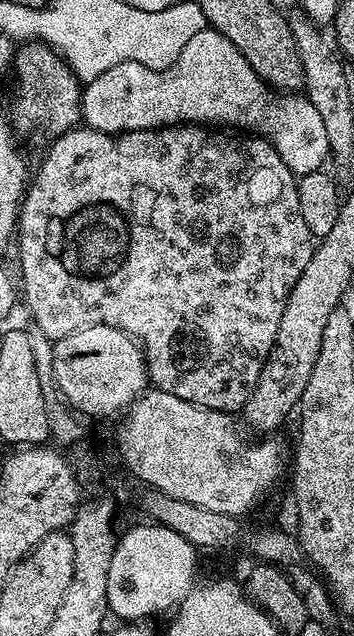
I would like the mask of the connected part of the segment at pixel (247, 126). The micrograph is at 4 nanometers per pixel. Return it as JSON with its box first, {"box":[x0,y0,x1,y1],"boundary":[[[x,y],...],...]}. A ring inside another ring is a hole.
{"box":[82,26,330,177],"boundary":[[[203,26],[200,34],[196,34],[192,38],[188,38],[188,46],[184,46],[184,50],[180,50],[180,58],[176,58],[176,62],[170,68],[149,68],[148,66],[140,66],[140,62],[120,62],[120,66],[112,66],[112,70],[104,70],[104,74],[100,74],[100,78],[89,81],[82,90],[82,120],[85,127],[96,130],[97,132],[139,132],[140,130],[148,130],[149,128],[165,128],[167,126],[226,126],[222,124],[231,124],[234,130],[249,130],[251,133],[257,134],[259,137],[270,141],[270,144],[280,154],[280,158],[284,158],[284,162],[288,166],[288,170],[294,172],[295,177],[304,174],[312,174],[319,171],[323,167],[322,164],[328,160],[330,156],[330,147],[328,146],[328,133],[324,130],[324,122],[320,118],[320,113],[316,110],[316,106],[312,106],[312,102],[307,100],[302,94],[279,94],[277,91],[271,90],[266,81],[261,80],[256,74],[256,70],[252,70],[252,66],[244,58],[244,54],[240,54],[240,50],[228,38],[224,38],[224,34],[217,32],[215,28]]]}

